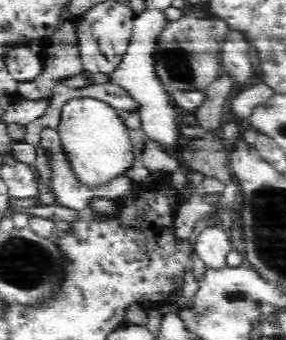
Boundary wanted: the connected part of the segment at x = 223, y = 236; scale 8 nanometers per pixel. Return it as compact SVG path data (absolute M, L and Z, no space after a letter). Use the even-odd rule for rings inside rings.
M224 225L218 226L218 228L204 229L199 234L195 251L208 269L221 271L229 266L227 256L234 248L230 237L231 235Z

